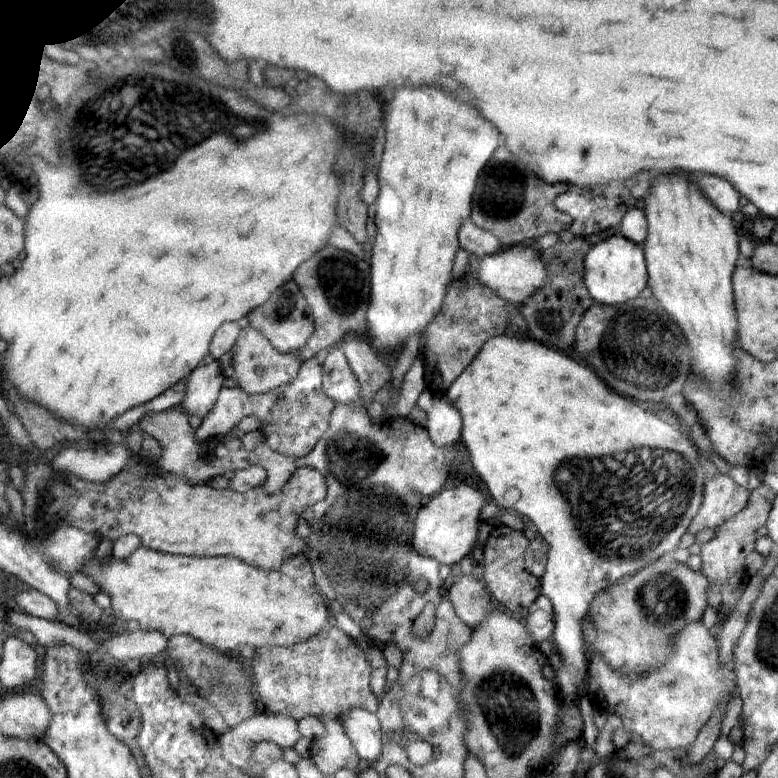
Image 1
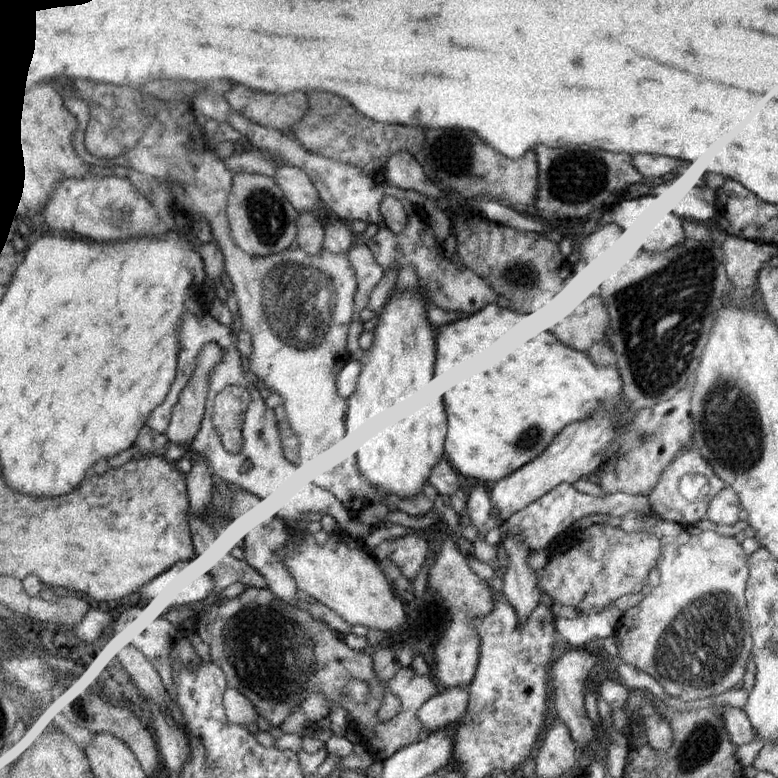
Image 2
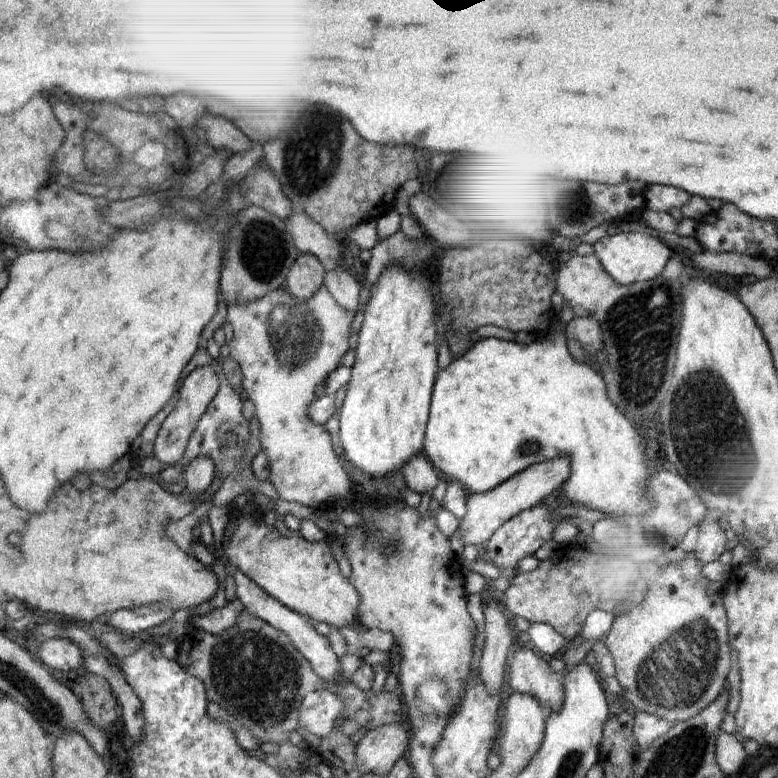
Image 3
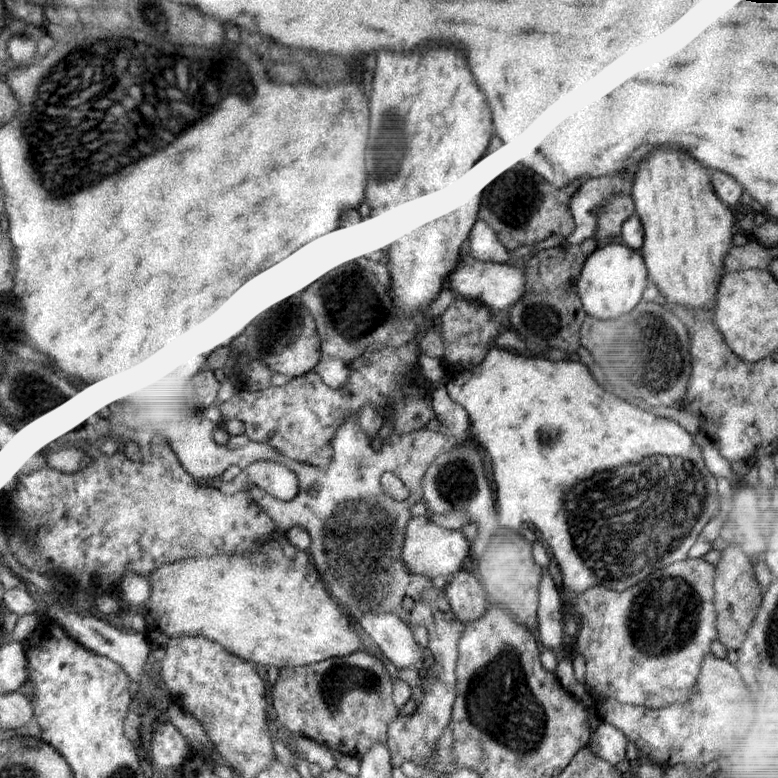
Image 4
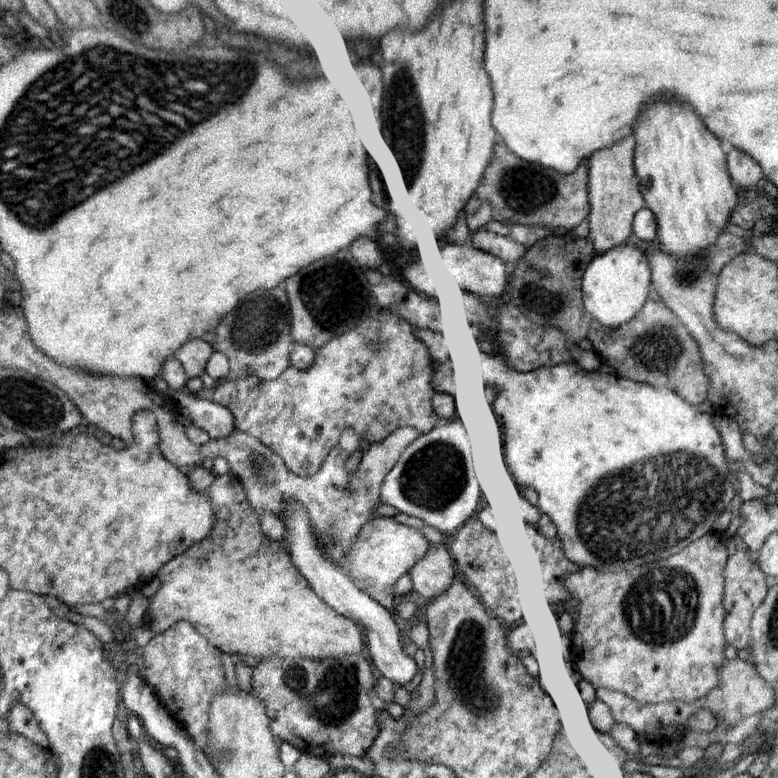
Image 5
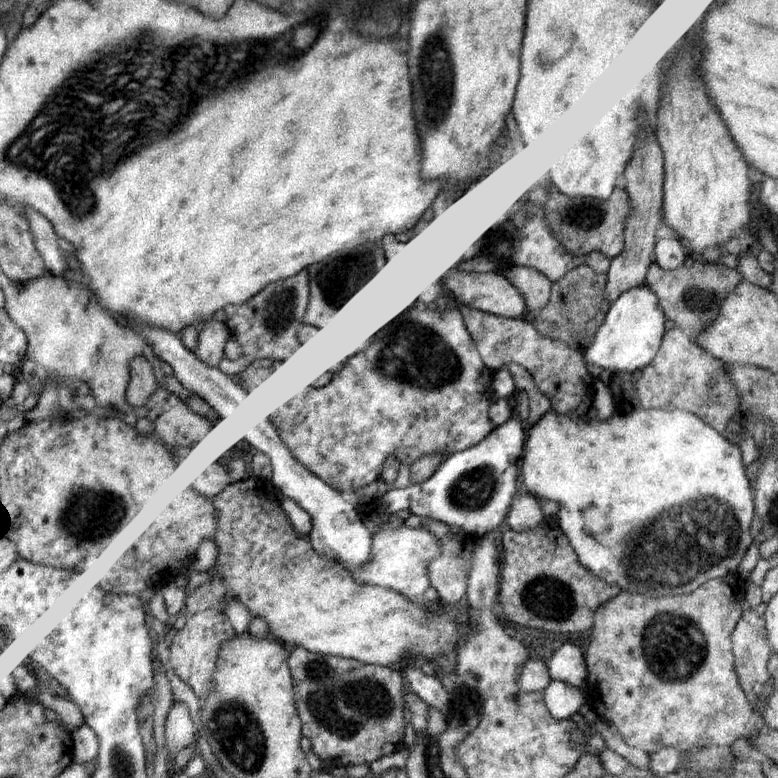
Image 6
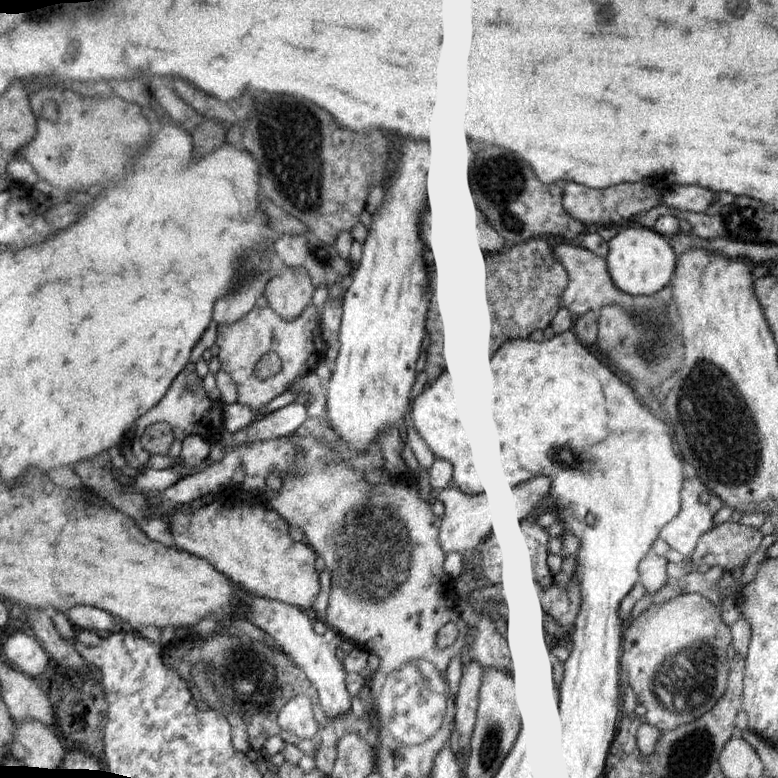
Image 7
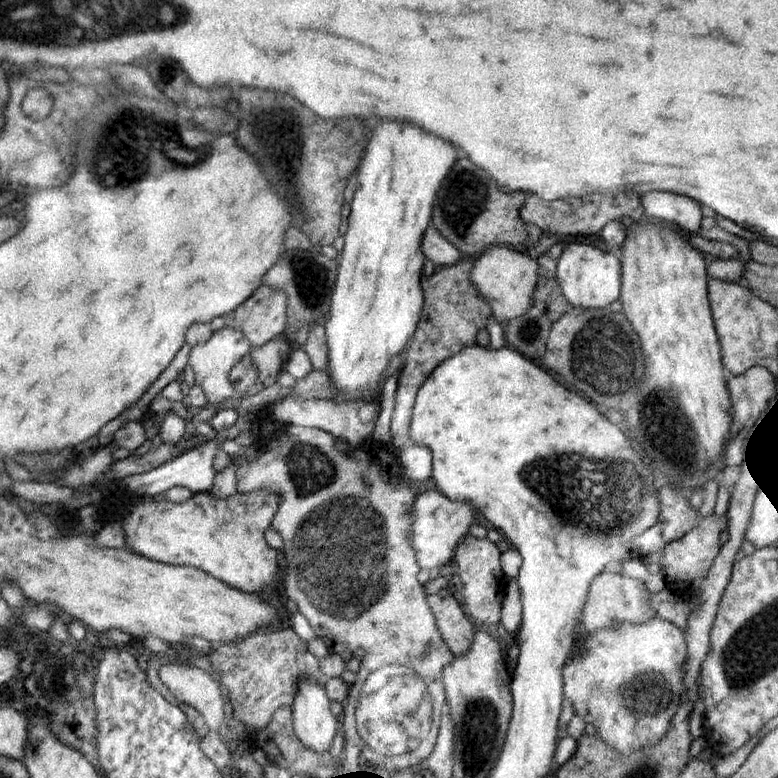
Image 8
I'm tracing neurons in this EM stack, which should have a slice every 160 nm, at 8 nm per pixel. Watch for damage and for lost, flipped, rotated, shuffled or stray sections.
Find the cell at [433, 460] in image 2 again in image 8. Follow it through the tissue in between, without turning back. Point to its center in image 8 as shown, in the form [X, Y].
[380, 304]

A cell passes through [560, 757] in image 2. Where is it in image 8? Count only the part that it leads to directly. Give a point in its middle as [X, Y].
[478, 687]

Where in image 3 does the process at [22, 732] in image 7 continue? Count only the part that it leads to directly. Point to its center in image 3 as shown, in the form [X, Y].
[78, 769]

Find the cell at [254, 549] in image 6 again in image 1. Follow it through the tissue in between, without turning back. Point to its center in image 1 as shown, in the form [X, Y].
[220, 601]

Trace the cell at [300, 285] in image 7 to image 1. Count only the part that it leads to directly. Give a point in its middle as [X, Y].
[286, 318]

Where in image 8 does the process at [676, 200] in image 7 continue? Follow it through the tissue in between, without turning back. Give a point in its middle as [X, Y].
[679, 212]

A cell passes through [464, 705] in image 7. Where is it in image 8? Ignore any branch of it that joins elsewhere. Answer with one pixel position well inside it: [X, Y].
[441, 760]

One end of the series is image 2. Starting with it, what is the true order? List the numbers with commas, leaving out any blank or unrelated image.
2, 3, 7, 8, 1, 4, 5, 6

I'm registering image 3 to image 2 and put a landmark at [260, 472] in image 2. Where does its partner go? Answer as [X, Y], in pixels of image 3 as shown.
[254, 498]

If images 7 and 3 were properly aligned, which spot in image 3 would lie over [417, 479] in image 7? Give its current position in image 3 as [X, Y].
[430, 478]

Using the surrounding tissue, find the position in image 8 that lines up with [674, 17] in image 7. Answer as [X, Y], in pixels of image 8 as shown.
[636, 28]

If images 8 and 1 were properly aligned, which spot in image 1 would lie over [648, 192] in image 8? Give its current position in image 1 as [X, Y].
[680, 182]

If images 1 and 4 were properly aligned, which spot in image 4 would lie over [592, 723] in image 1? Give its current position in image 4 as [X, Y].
[601, 736]

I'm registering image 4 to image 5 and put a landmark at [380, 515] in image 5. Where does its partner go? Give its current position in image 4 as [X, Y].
[400, 519]

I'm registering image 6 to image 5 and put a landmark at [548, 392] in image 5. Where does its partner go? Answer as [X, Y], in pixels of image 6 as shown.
[570, 421]

